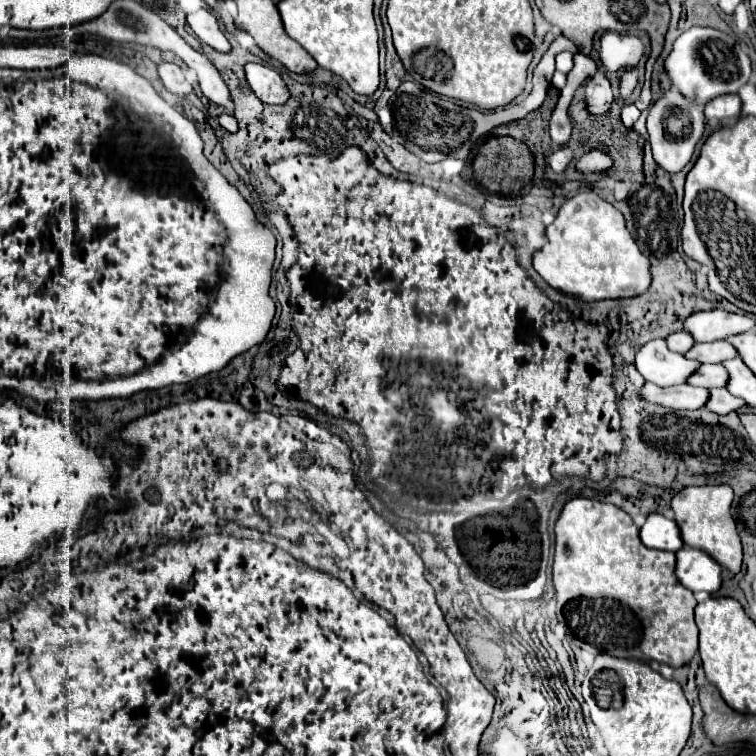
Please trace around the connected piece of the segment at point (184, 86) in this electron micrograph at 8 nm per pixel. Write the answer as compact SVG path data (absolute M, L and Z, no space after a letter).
M161 63L159 65L159 77L165 85L167 91L171 93L177 93L177 95L189 95L193 89L191 85L187 83L181 67L177 67L175 63Z

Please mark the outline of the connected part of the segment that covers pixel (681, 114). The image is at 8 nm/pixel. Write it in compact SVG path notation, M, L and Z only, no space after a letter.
M671 87L649 109L647 131L651 137L653 159L669 173L681 171L689 163L697 141L703 137L703 127L705 127L703 109L689 101L687 97L683 97L675 87Z

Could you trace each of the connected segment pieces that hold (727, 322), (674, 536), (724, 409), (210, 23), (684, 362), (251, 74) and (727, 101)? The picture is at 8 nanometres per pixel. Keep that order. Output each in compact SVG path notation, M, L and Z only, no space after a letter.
M723 309L713 311L697 311L691 313L683 321L683 329L693 335L695 341L719 341L731 335L749 331L753 327L753 319L737 313L727 313Z
M651 513L647 517L645 525L641 527L641 539L643 539L643 545L651 549L661 549L671 553L677 553L679 549L683 549L683 539L677 523L659 513Z
M723 387L723 389L711 389L711 391L709 391L709 399L707 399L707 403L705 403L705 407L707 407L709 411L715 411L717 415L725 415L725 413L737 411L737 409L743 407L743 405L745 405L745 401L733 397L725 387Z
M201 9L197 13L191 13L191 15L187 15L187 25L199 37L199 41L207 43L215 51L219 51L219 53L229 53L231 51L231 45L229 45L227 37L221 33L219 23L217 23L213 13L209 13L205 9Z
M653 339L639 349L635 367L645 377L645 381L651 381L659 387L671 387L685 383L685 379L699 367L699 363L669 351L665 347L665 339Z
M247 63L245 65L247 81L253 93L267 105L283 105L289 99L289 89L283 83L281 75L271 67L261 63Z
M721 95L705 105L705 117L707 121L733 121L739 117L741 111L741 99L737 95Z

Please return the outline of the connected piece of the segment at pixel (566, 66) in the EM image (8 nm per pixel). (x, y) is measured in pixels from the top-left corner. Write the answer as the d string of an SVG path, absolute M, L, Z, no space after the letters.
M563 51L557 55L557 71L561 73L569 73L573 67L573 55L569 51Z

